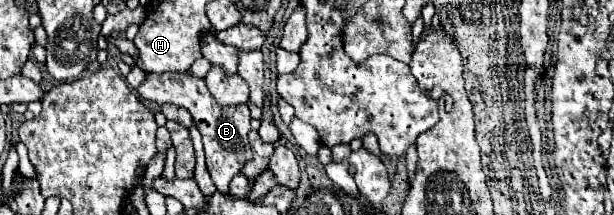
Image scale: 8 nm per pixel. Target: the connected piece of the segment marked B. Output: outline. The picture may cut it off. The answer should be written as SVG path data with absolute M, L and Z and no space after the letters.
M164 72L164 74L146 74L146 80L136 88L136 92L140 94L140 98L144 100L150 100L154 104L176 104L180 108L186 108L192 118L194 118L194 124L198 128L198 132L202 134L202 142L204 142L204 152L206 152L206 166L208 166L208 172L216 184L216 188L226 194L228 192L228 184L230 180L242 170L242 166L252 158L252 150L250 150L250 144L248 144L248 132L250 132L250 110L246 104L238 104L238 106L220 106L208 86L206 86L206 80L204 78L198 78L198 76L192 76L190 72Z

